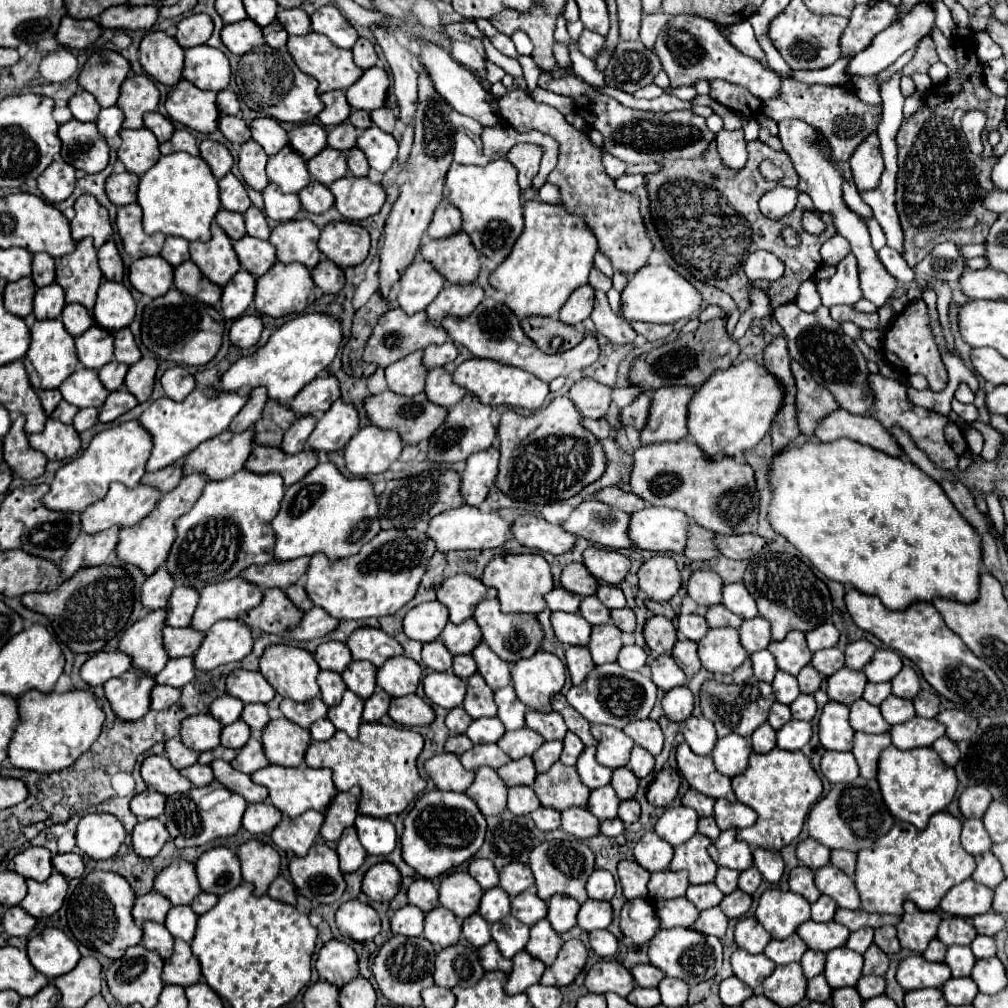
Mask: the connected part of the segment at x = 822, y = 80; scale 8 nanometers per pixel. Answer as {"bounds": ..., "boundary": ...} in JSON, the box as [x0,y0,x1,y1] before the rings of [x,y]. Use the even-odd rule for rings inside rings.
{"bounds":[795,59,852,85],"boundary":[[[837,59],[827,69],[817,71],[795,71],[795,77],[801,82],[823,85],[847,85],[851,83],[852,77],[847,74],[847,59]]]}

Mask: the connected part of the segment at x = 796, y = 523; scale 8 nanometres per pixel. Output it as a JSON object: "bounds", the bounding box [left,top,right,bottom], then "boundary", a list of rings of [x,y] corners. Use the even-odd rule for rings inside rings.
{"bounds":[769,439,983,611],"boundary":[[[837,439],[835,443],[819,443],[809,441],[805,445],[789,445],[781,455],[775,455],[771,461],[769,481],[775,487],[773,499],[769,505],[769,521],[777,533],[787,537],[791,545],[795,545],[827,579],[839,581],[839,583],[851,583],[857,591],[875,595],[881,599],[881,603],[891,611],[905,611],[915,601],[927,601],[931,603],[935,597],[941,599],[953,599],[959,603],[975,603],[979,597],[979,579],[981,579],[981,565],[983,565],[983,541],[981,535],[955,511],[953,503],[947,499],[945,491],[939,487],[937,481],[933,481],[929,475],[925,475],[919,467],[915,467],[911,461],[903,461],[901,457],[891,457],[887,453],[881,453],[873,447],[861,445],[851,439]]]}

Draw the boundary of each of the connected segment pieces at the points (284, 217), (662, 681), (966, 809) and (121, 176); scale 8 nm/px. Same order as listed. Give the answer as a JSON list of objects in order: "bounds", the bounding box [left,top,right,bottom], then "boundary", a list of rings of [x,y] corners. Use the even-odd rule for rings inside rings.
[{"bounds":[263,183,301,223],"boundary":[[[269,183],[263,189],[263,199],[265,199],[267,217],[271,217],[273,221],[279,221],[279,223],[291,221],[297,215],[297,211],[301,209],[299,197],[283,193],[275,183]]]},{"bounds":[651,655,685,691],"boundary":[[[659,655],[651,661],[651,679],[661,687],[663,691],[669,691],[673,687],[685,685],[685,673],[679,669],[679,665],[669,655]]]},{"bounds":[959,785,991,817],"boundary":[[[983,785],[967,787],[959,797],[959,809],[963,817],[983,817],[991,803],[991,793]]]},{"bounds":[105,171,139,205],"boundary":[[[125,171],[125,173],[113,173],[105,181],[105,193],[113,205],[129,205],[137,201],[137,185],[139,177]]]}]

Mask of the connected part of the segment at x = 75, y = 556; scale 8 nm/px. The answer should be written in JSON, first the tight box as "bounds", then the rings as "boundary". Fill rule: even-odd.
{"bounds":[61,527,119,577],"boundary":[[[111,527],[111,531],[103,531],[103,535],[79,535],[75,543],[67,549],[61,559],[61,571],[65,577],[71,577],[81,567],[103,565],[107,557],[115,551],[119,539],[119,527]]]}

